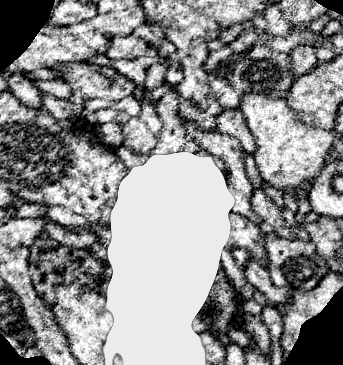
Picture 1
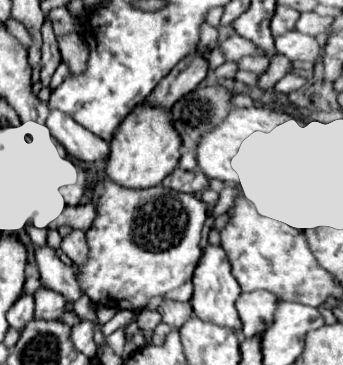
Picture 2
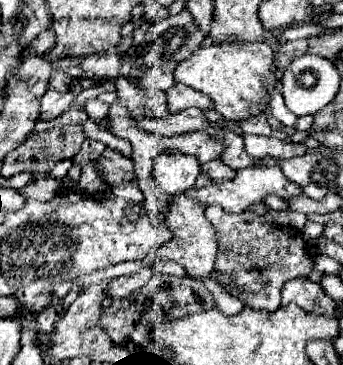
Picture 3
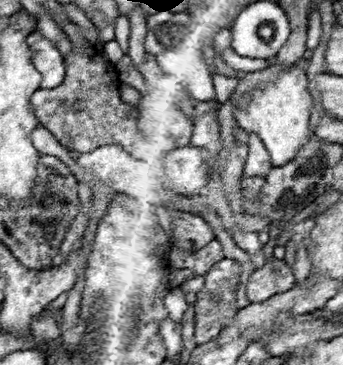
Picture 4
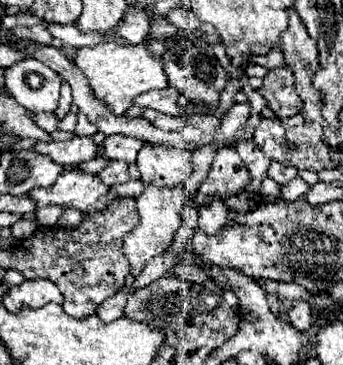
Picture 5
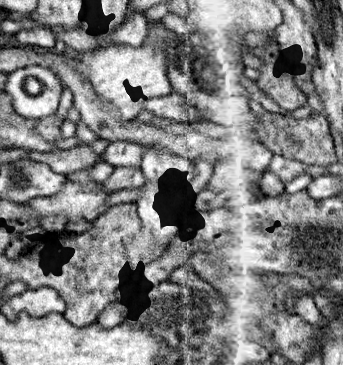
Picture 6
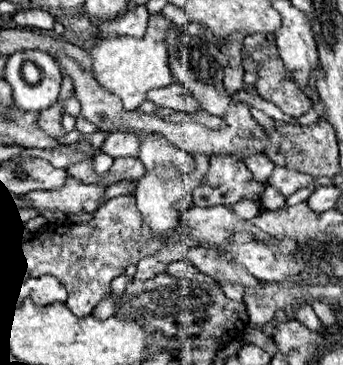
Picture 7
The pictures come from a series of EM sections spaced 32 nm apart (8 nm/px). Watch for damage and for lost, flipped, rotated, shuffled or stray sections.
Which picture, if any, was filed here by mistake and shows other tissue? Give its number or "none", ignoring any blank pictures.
2

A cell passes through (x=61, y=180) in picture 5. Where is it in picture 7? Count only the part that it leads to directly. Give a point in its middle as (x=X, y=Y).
(x=74, y=198)

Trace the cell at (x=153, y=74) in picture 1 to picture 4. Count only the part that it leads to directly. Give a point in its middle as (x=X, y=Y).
(x=250, y=243)

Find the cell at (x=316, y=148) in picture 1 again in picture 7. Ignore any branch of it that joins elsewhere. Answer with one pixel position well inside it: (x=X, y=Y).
(x=132, y=68)

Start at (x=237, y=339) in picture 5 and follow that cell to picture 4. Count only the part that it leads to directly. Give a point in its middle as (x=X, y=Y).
(x=27, y=292)

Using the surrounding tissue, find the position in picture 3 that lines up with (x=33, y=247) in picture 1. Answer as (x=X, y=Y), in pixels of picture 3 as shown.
(x=101, y=317)

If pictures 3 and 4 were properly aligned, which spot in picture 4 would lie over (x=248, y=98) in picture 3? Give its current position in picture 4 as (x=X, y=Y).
(x=251, y=93)

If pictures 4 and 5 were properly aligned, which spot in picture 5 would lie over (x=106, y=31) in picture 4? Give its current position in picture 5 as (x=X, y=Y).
(x=1, y=235)

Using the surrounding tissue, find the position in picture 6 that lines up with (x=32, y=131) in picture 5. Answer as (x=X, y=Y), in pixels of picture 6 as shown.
(x=28, y=140)

